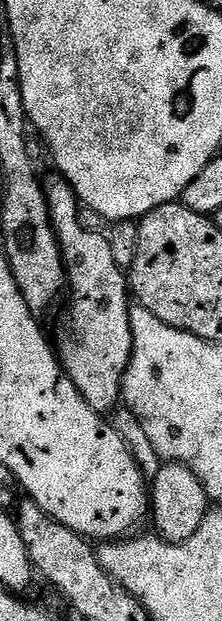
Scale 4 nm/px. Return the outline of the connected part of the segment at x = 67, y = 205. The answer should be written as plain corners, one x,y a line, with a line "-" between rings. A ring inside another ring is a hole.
57,181
51,187
45,188
46,201
50,206
50,218
54,224
54,234
58,236
58,244
62,246
62,263
66,266
68,276
68,295
70,291
70,320
62,331
58,343
56,339
56,354
62,370
76,385
80,397
88,401
93,411
110,413
119,406
122,398
122,382
132,357
132,325
130,324
130,308
132,306
132,292
128,286
128,275
118,264
114,256
114,247
98,231
89,231
78,220
80,204
78,196
70,184

